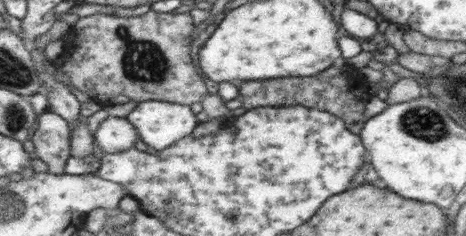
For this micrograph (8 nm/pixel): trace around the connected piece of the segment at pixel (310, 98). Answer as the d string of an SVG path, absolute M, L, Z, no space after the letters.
M340 59L328 69L314 76L284 77L284 79L262 79L262 81L244 81L237 83L238 94L245 106L262 107L302 105L334 114L346 123L346 127L359 135L364 123L368 121L368 100L372 99L367 81L348 67Z

